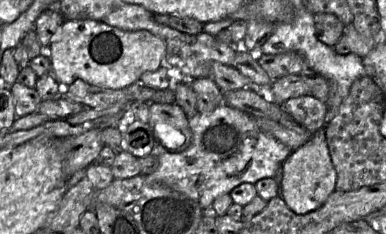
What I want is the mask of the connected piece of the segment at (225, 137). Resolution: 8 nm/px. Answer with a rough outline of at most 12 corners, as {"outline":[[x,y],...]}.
{"outline":[[225,102],[197,113],[191,143],[145,176],[204,210],[277,178],[292,153]]}

